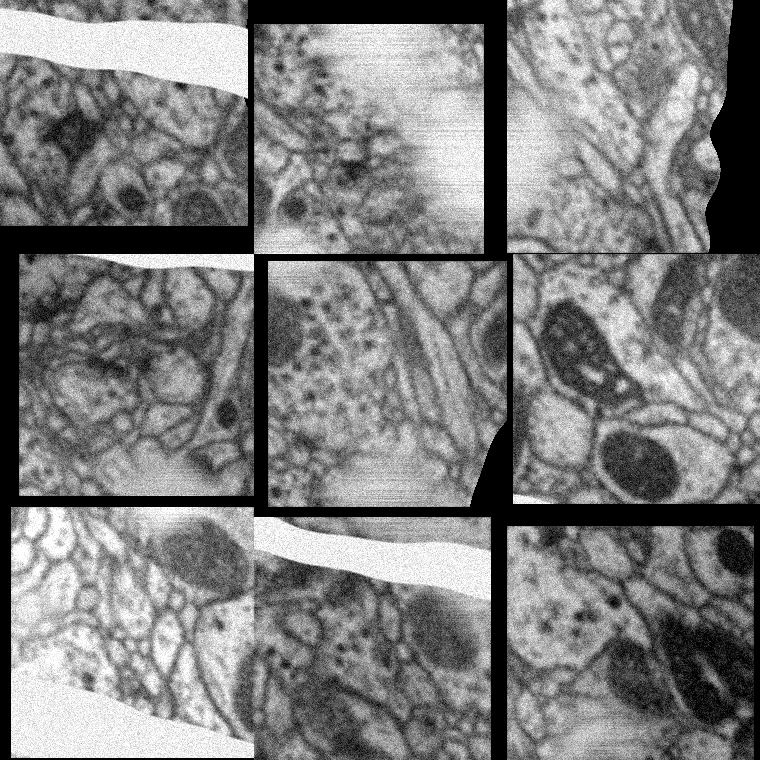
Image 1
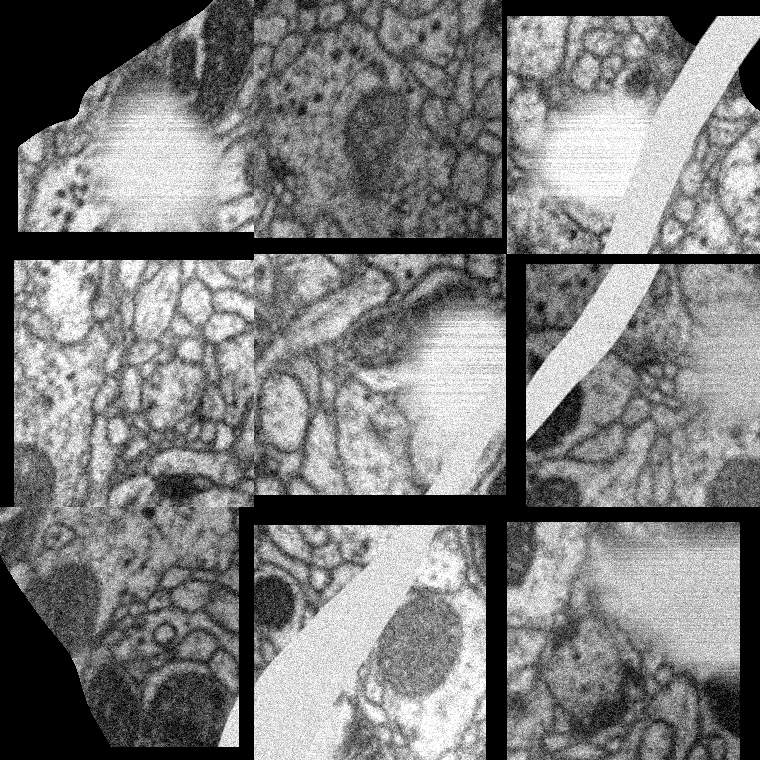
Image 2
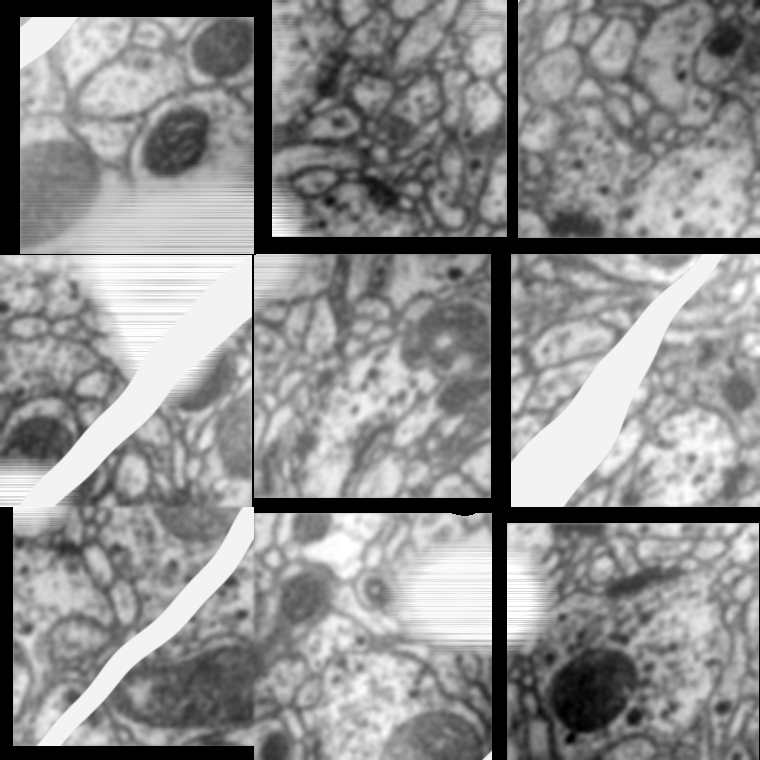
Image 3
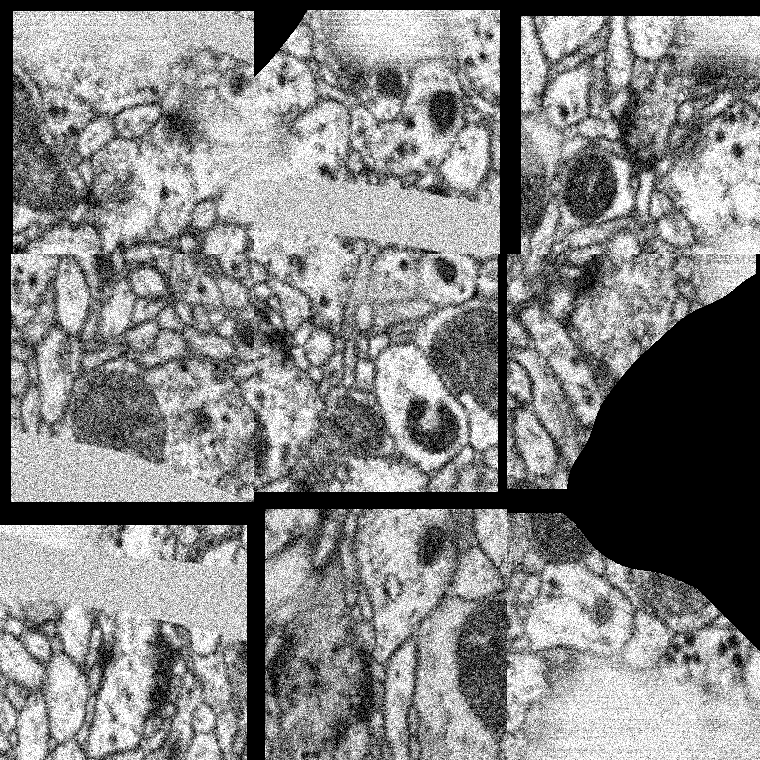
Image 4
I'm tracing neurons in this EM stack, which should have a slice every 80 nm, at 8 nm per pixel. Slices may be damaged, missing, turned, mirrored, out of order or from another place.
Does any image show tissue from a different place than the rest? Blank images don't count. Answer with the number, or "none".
none

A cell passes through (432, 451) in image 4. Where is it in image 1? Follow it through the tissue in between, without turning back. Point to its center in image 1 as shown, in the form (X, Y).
(655, 469)

